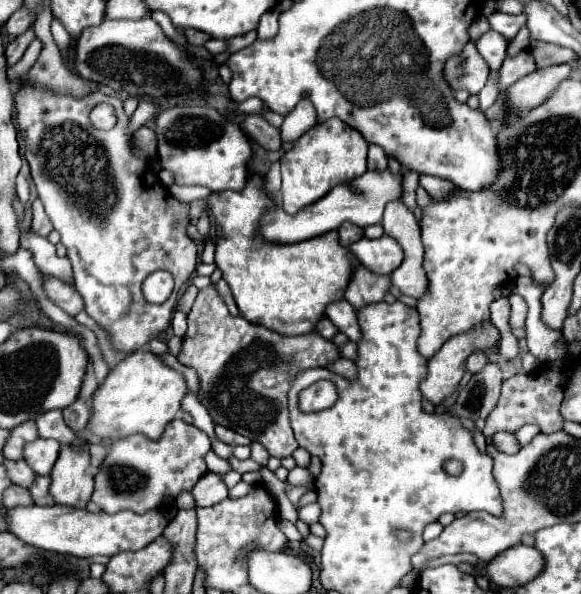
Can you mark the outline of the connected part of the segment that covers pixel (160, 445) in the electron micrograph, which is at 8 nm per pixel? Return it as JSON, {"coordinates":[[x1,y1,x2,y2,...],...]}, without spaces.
{"coordinates":[[181,418,169,422,159,440,149,440,143,434,115,440,95,474,95,492,91,500,107,514,119,510,135,510,143,514,143,510,159,508,167,496,177,498,179,492,191,490,207,472,203,456,209,448,211,442,207,434]]}

